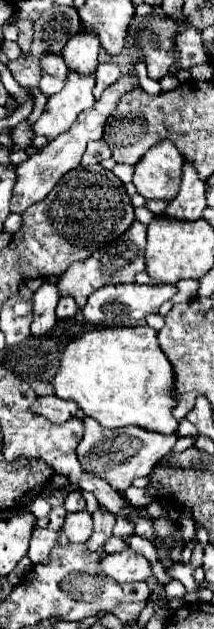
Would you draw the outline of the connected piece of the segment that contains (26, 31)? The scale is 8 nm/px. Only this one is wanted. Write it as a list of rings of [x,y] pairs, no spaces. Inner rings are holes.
[[[19,20],[18,27],[19,35],[17,43],[21,48],[23,56],[27,56],[33,41],[33,23],[28,20]]]

